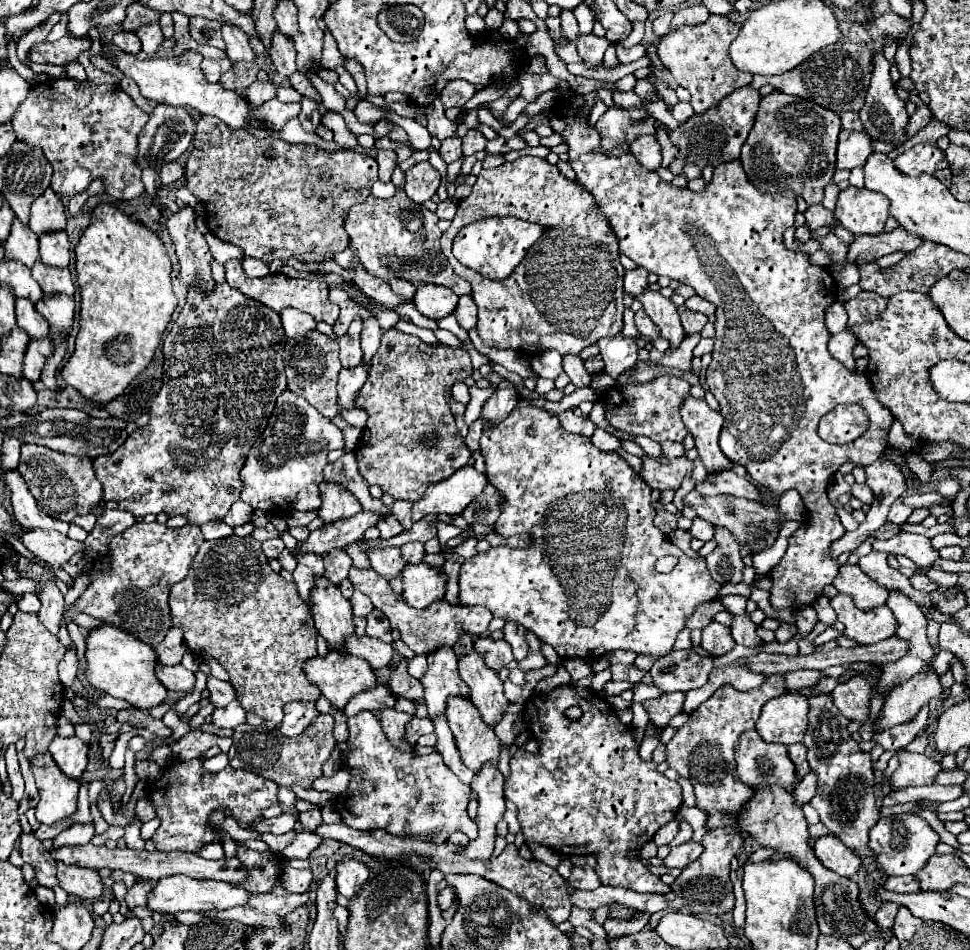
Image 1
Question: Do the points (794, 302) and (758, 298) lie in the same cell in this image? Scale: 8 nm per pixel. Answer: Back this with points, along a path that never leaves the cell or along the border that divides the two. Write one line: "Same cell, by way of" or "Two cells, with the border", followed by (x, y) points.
Same cell, by way of (778, 296)

